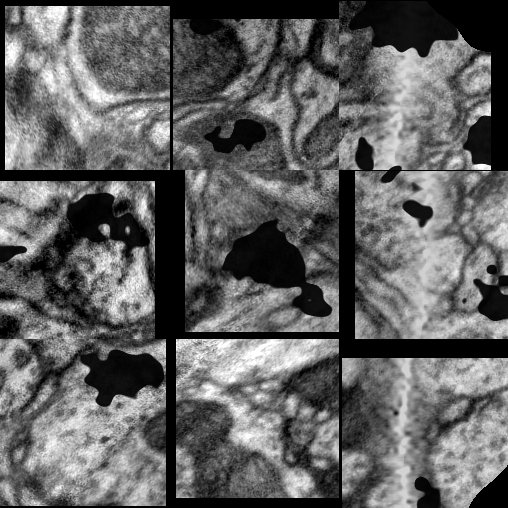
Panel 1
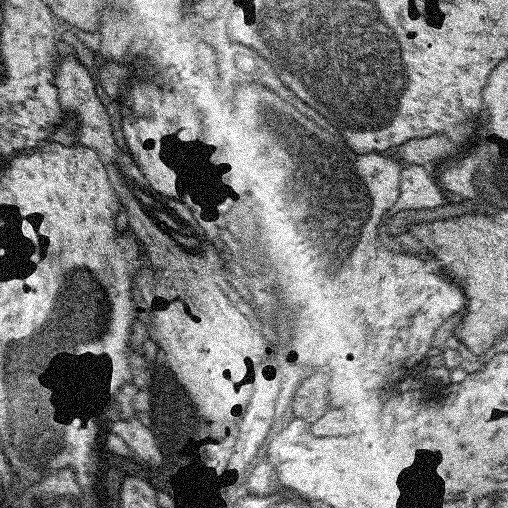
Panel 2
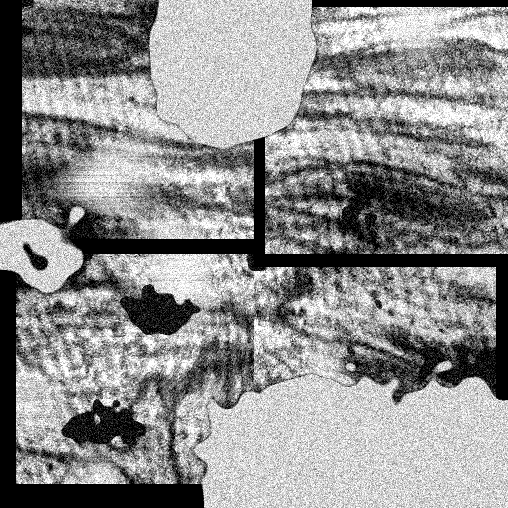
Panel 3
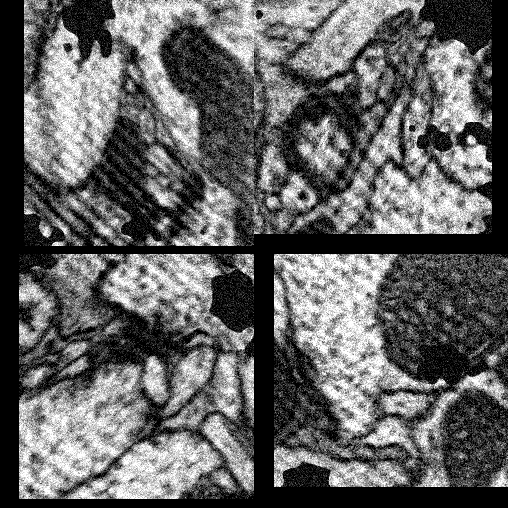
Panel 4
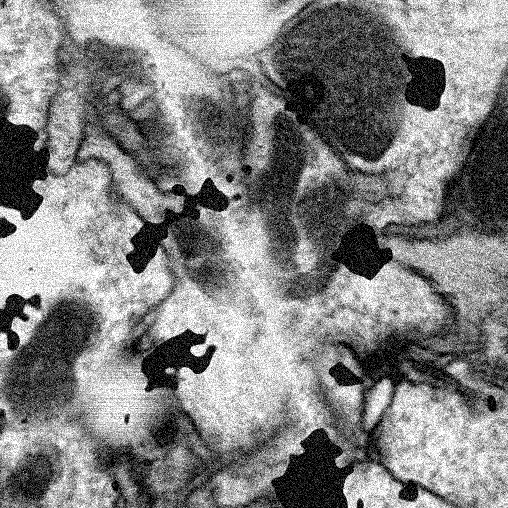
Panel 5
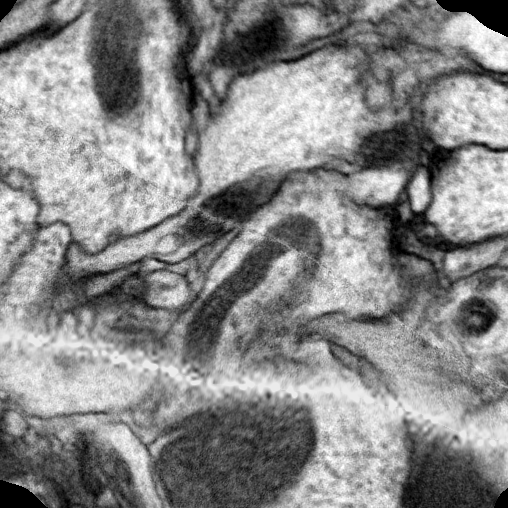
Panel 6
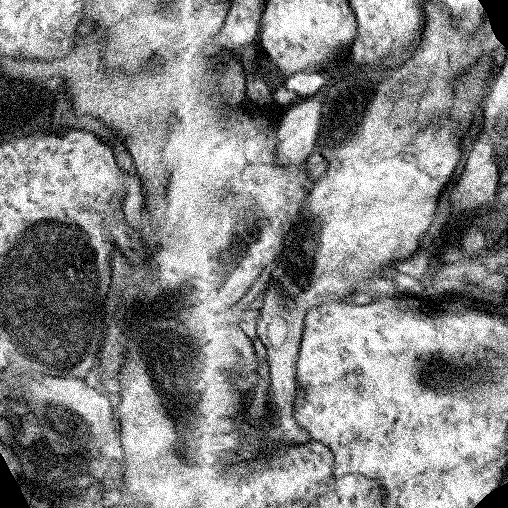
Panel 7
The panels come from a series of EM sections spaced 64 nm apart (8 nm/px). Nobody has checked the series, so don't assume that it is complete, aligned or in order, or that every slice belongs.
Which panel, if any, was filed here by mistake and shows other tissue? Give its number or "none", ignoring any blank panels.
3

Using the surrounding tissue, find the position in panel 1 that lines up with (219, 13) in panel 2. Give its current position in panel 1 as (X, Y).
(71, 113)

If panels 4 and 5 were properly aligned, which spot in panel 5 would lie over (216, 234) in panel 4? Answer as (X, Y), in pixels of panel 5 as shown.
(77, 472)

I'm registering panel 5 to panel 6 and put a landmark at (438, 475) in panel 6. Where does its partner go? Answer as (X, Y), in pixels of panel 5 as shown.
(490, 169)

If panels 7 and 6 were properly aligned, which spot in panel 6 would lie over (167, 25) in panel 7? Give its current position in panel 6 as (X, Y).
(446, 334)

